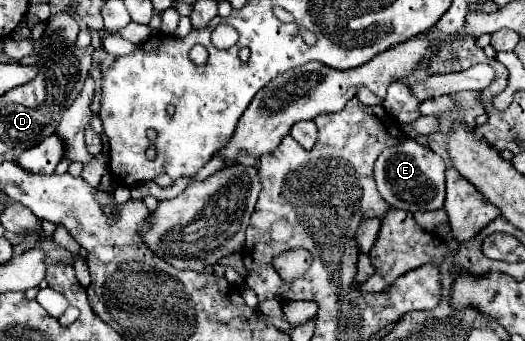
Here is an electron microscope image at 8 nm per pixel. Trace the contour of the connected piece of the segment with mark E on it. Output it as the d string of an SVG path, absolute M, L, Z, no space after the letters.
M407 139L383 149L375 161L375 183L381 197L395 209L427 213L443 207L445 201L445 163L429 147Z

